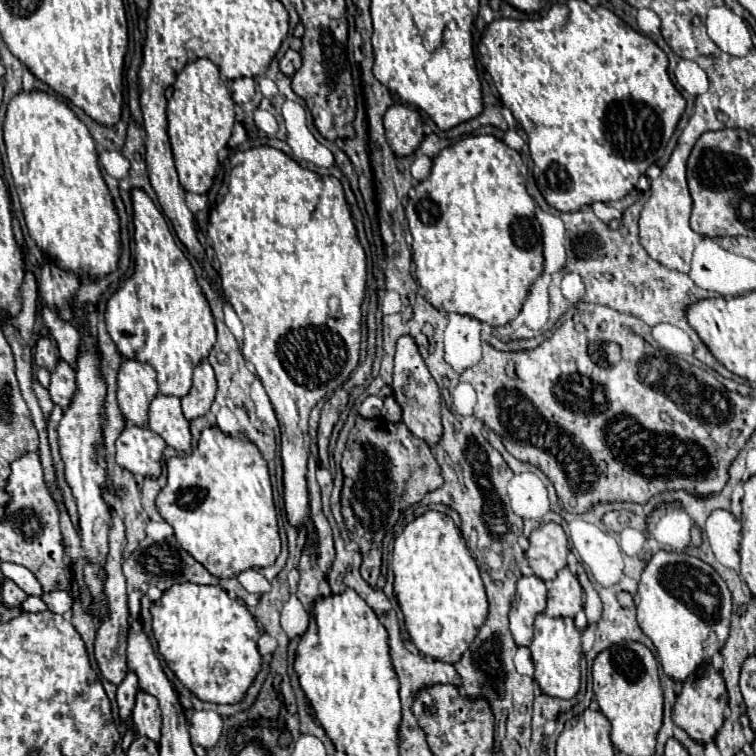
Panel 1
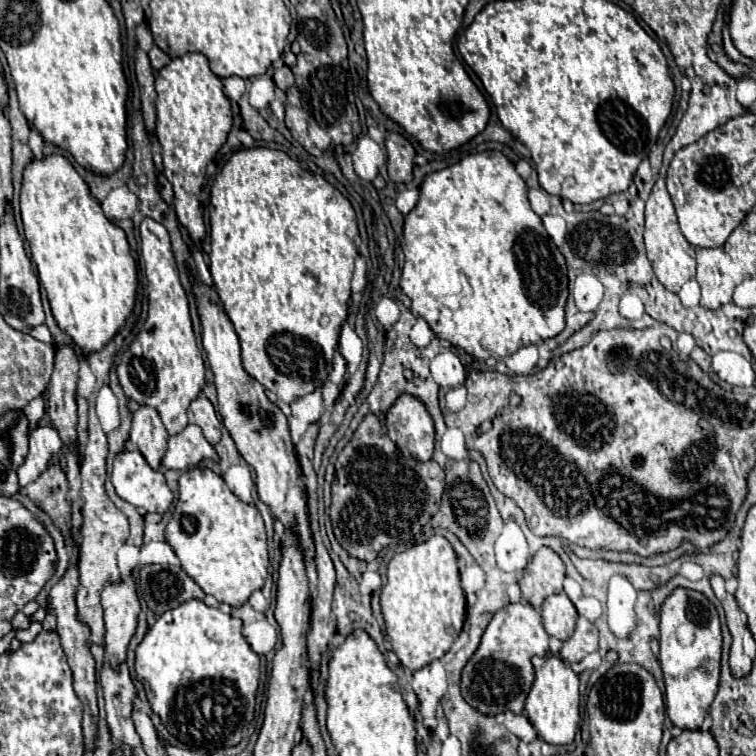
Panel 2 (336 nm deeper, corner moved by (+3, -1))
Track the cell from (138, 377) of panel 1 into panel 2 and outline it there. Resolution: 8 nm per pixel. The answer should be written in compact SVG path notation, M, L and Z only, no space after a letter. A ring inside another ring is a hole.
M139 407L133 413L133 427L131 427L131 443L141 451L145 461L153 467L161 467L163 451L167 449L167 429L161 423L161 417L151 407Z

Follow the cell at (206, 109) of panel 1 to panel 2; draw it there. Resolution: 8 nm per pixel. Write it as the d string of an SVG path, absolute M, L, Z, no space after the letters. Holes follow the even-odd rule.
M187 53L171 59L155 75L157 89L157 139L163 155L163 175L173 185L173 207L181 227L189 239L201 247L205 239L205 223L199 203L201 185L205 179L207 163L217 155L227 141L231 129L231 101L223 93L221 79L209 69L209 61L203 53Z

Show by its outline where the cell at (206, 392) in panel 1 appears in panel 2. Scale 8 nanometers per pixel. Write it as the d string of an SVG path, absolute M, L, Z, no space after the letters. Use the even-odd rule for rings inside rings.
M203 393L189 405L187 417L189 417L189 423L201 427L205 439L211 445L219 443L219 439L221 439L221 423L219 423L219 419L215 415L215 409L213 409L211 401Z

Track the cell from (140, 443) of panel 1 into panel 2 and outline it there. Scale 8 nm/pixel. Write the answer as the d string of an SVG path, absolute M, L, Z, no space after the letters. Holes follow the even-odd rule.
M125 451L115 457L111 483L123 501L147 513L165 513L173 503L163 473L153 471L139 451Z

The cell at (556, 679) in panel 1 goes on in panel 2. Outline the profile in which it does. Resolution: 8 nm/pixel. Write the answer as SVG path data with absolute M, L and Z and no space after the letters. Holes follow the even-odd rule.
M559 655L533 657L535 683L525 701L525 715L541 737L549 745L569 745L579 729L579 677L571 671Z

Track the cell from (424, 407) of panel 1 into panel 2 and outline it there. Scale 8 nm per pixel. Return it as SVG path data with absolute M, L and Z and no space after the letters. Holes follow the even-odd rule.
M401 395L395 405L389 409L387 413L387 431L391 441L399 447L401 453L409 453L413 459L419 461L429 461L433 455L433 437L435 437L435 429L433 429L433 419L429 417L425 405L415 399L413 395Z

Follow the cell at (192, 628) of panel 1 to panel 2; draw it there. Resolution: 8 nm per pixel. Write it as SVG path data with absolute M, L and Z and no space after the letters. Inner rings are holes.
M185 601L157 619L135 651L135 675L145 685L151 709L159 715L165 729L193 751L211 755L217 749L237 745L255 717L255 697L261 675L259 655L245 641L239 619L215 607L207 607L203 601Z

